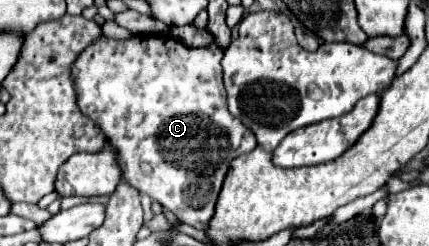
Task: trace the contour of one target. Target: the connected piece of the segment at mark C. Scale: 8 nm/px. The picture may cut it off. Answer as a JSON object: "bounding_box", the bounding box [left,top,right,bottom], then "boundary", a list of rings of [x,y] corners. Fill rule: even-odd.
{"bounding_box":[71,36,257,230],"boundary":[[[99,36],[95,42],[91,42],[73,62],[71,66],[71,82],[77,94],[77,106],[83,110],[83,114],[87,118],[91,118],[105,134],[105,140],[113,146],[115,154],[117,154],[117,166],[121,168],[123,180],[129,182],[133,188],[137,188],[141,194],[151,196],[155,202],[159,202],[165,210],[173,212],[181,222],[191,224],[193,228],[205,230],[209,218],[215,212],[215,202],[223,184],[223,178],[229,170],[229,164],[233,158],[251,152],[257,146],[257,140],[253,138],[253,132],[243,124],[237,122],[237,118],[233,118],[233,114],[229,114],[227,106],[225,106],[225,86],[223,86],[223,74],[221,74],[221,58],[223,58],[223,48],[217,44],[211,46],[203,46],[203,48],[195,48],[195,46],[187,46],[183,42],[177,42],[169,36],[129,36],[125,40],[117,40],[117,38],[107,38],[107,36]]]}

